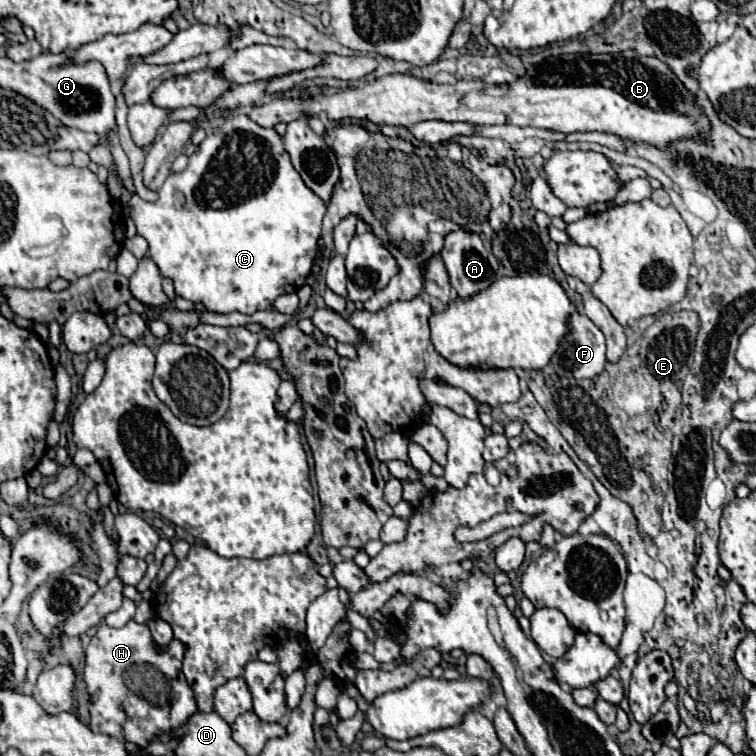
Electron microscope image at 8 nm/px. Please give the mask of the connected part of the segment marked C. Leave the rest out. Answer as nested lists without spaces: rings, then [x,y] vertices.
[[[245,113],[239,115],[231,115],[223,121],[221,127],[211,129],[207,133],[207,137],[201,141],[201,145],[197,147],[197,151],[189,157],[187,167],[181,173],[171,173],[163,187],[159,189],[159,199],[155,203],[147,203],[143,199],[139,199],[137,193],[131,193],[129,203],[121,203],[125,217],[131,217],[137,233],[149,243],[149,255],[153,257],[153,261],[157,263],[161,275],[167,277],[175,283],[175,293],[181,295],[183,299],[189,299],[193,303],[203,303],[209,311],[213,313],[231,313],[231,311],[239,311],[245,315],[251,315],[255,311],[261,309],[271,309],[273,301],[283,295],[283,293],[295,293],[299,287],[303,287],[305,277],[309,275],[311,267],[313,267],[313,259],[317,253],[317,239],[321,235],[321,221],[325,217],[325,203],[321,201],[321,197],[317,197],[303,181],[301,175],[293,169],[289,155],[285,153],[283,147],[283,139],[281,135],[275,133],[275,129],[265,129],[261,125],[257,125],[255,121],[251,121]]]

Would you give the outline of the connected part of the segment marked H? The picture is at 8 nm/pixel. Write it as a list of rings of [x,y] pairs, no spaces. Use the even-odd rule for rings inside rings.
[[[135,621],[121,629],[105,623],[99,625],[95,637],[85,649],[83,681],[89,693],[89,729],[93,733],[105,733],[115,739],[145,747],[155,739],[167,737],[173,733],[173,729],[183,727],[185,721],[197,713],[193,689],[181,673],[183,653],[185,645],[177,639],[173,639],[165,649],[159,649],[153,643],[147,625],[139,625]]]

